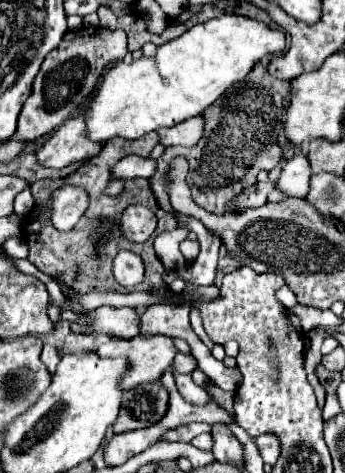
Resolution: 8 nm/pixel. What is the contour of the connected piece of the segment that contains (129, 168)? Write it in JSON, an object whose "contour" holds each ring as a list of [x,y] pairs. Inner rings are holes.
{"contour":[[[130,156],[122,158],[116,168],[114,174],[118,174],[118,178],[150,178],[150,174],[156,172],[156,160],[154,158],[142,158],[142,156]]]}

